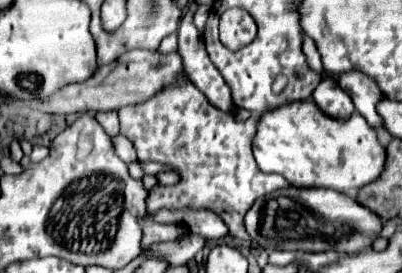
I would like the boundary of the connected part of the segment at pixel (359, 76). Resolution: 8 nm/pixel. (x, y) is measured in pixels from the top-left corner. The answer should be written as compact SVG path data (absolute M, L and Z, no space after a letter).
M361 71L343 73L343 75L329 73L329 77L339 81L341 89L345 89L349 93L349 97L353 99L355 109L367 119L367 123L373 129L377 129L377 131L383 129L383 119L379 117L379 113L375 109L377 103L383 99L383 93L381 93L381 89L377 87L377 83L371 77L367 77Z

